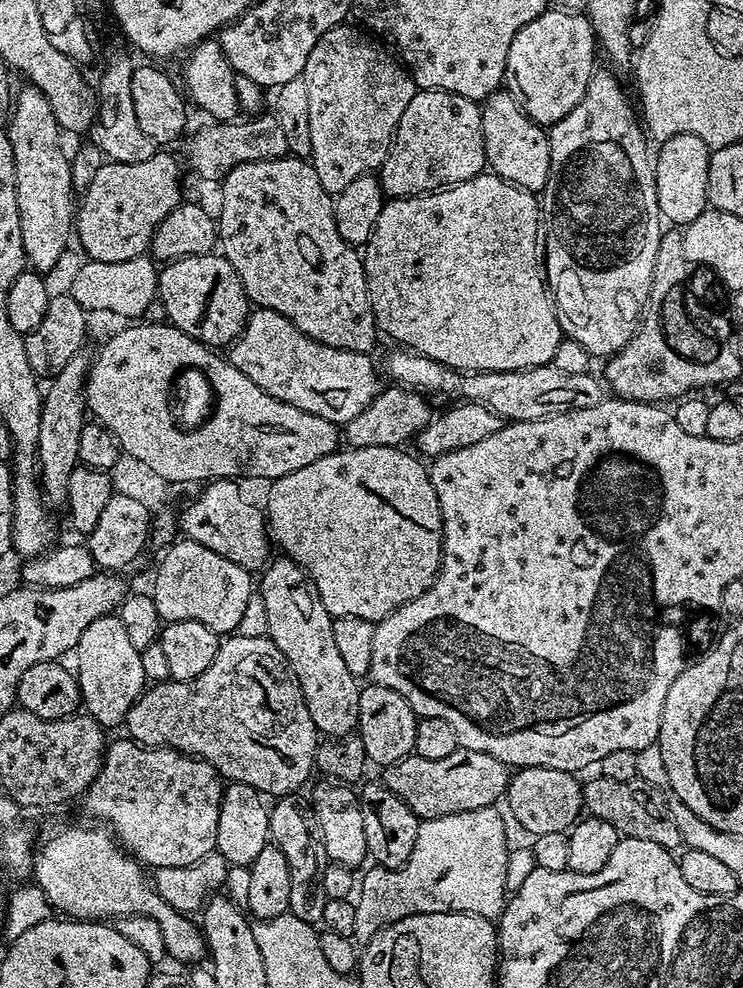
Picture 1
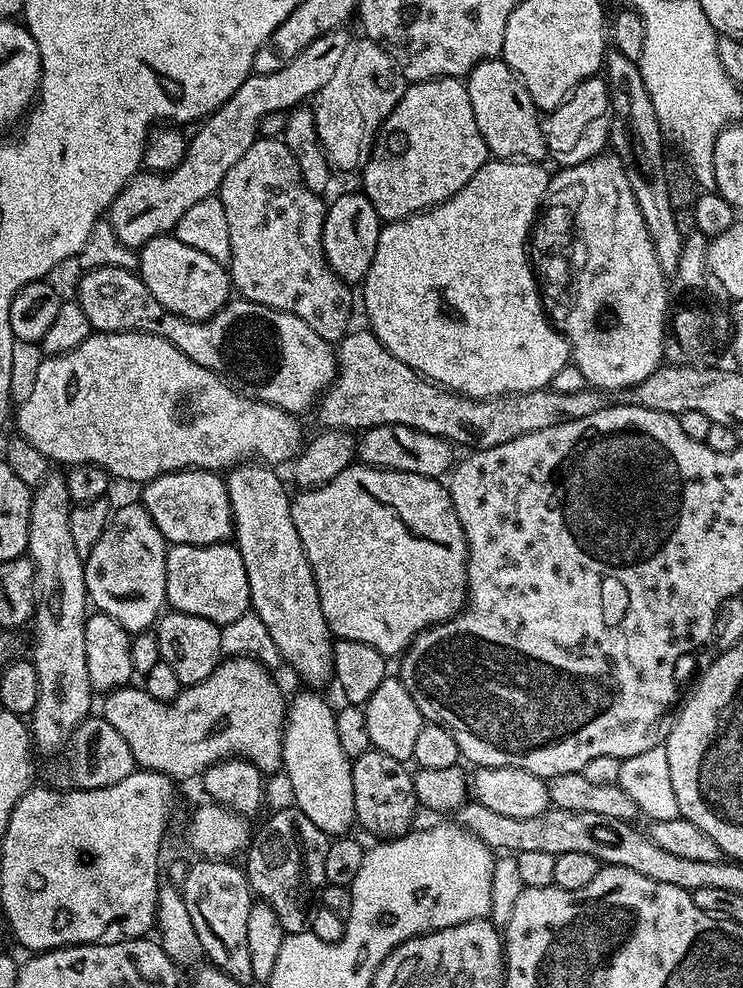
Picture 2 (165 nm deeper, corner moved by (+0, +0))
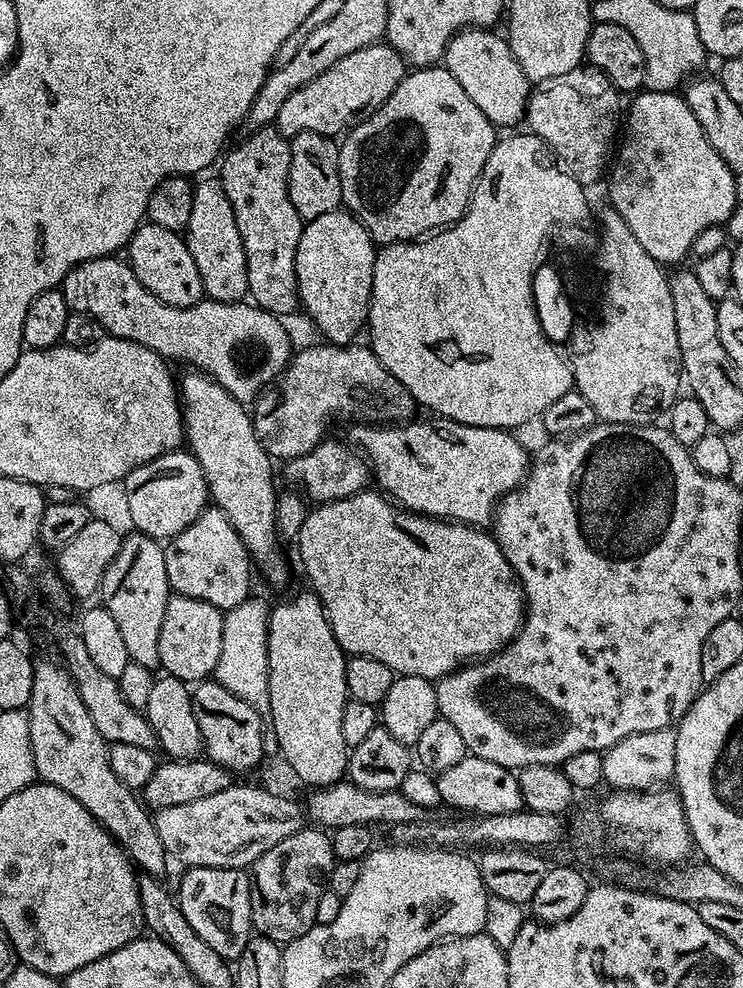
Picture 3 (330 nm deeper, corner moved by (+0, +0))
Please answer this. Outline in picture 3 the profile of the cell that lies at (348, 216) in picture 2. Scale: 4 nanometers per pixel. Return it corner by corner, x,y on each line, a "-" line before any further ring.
337,210
322,214
307,221
304,233
298,242
296,251
296,290
299,303
308,311
308,316
320,327
320,332
329,344
350,344
361,335
368,322
368,307
372,301
372,283
374,282
374,262
378,248
372,235
347,210

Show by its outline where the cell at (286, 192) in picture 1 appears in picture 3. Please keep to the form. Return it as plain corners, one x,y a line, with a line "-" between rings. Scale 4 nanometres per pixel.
272,126
248,135
252,136
223,157
218,178
226,198
230,198
230,206
234,206
234,222
238,222
238,234
242,234
251,303
273,316
287,318
298,308
296,251
305,226
288,193
292,145

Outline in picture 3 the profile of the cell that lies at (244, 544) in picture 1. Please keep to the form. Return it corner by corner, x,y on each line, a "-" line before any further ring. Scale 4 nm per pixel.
187,450
167,452
138,466
124,477
123,484
126,488
127,504
130,505
135,531
161,542
167,542
172,537
182,534
182,530
186,530
186,526
190,526
190,522
194,522
194,518
198,518
198,514
202,514
210,504
208,483
202,474
202,466
198,466
198,458
194,458

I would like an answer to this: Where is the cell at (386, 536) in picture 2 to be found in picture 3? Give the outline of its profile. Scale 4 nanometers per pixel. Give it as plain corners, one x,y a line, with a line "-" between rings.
365,490
329,504
313,507
306,522
302,522
299,544
300,560
304,563
304,572
308,575
309,582
312,583
309,584
311,591
315,592
322,602
324,617
330,622
330,630
334,630
334,638
340,649
348,656
378,658
378,662
386,662
386,666
390,666
393,674
421,676
435,682
477,658
487,658
499,653
501,648
507,648
526,619
524,588
520,584
520,579
514,575
506,554
498,546
495,535
488,533
487,536
484,530
470,524
458,524
451,520
409,512
376,490

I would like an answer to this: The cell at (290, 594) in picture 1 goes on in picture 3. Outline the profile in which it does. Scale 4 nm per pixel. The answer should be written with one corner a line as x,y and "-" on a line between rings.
188,370
184,377
179,377
178,395
184,413
186,448
202,466
211,503
221,508
234,530
238,530
259,575
261,572
274,587
282,587
288,580
288,568
276,535
278,487
272,477
274,461
262,442
258,442
250,412
213,376
199,370

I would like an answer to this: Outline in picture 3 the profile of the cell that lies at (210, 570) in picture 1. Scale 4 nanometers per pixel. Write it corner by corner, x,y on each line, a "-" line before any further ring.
205,508
182,534
167,541
163,549
168,586
175,595
198,598
221,610
238,606
238,602
250,595
248,587
252,584
254,565
238,530
234,530
221,508

